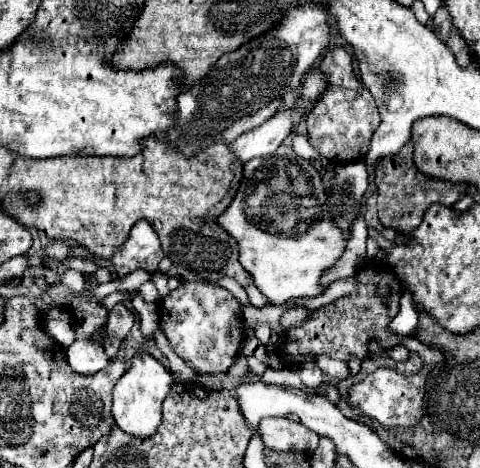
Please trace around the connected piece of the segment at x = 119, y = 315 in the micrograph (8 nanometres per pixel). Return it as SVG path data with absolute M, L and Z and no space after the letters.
M117 304L117 306L111 308L111 312L109 312L109 320L107 320L105 330L107 330L109 338L123 340L123 338L129 334L129 330L131 330L133 324L135 324L135 314L133 314L133 310L131 310L129 306L125 306L125 304Z

